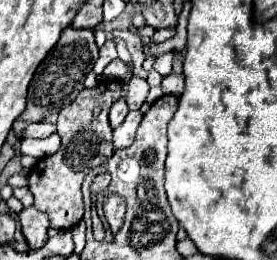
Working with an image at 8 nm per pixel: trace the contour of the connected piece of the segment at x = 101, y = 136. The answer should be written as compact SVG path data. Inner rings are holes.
M101 80L95 88L85 88L81 94L59 112L57 118L57 134L61 136L61 148L39 160L35 168L29 172L29 190L35 196L35 208L49 216L49 226L57 230L69 230L75 226L83 214L83 192L81 184L97 166L107 164L113 156L113 142L111 142L111 126L109 126L109 108L121 96L121 82L115 80Z

